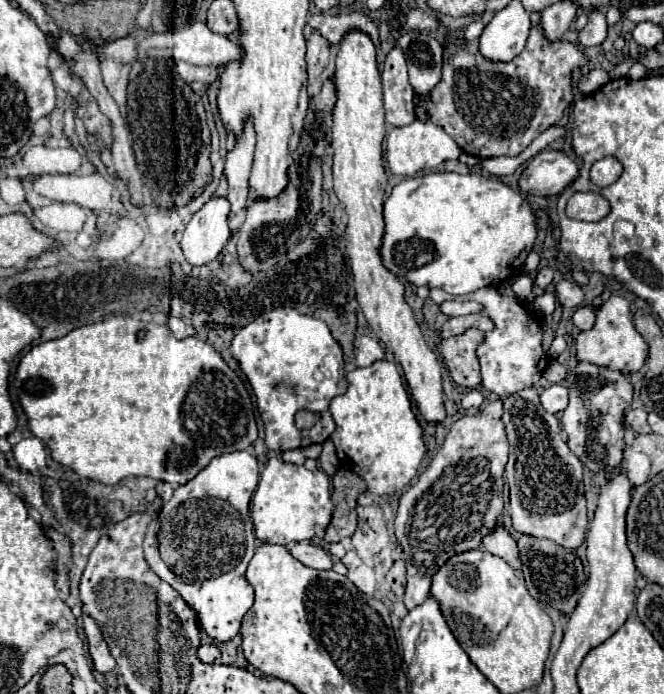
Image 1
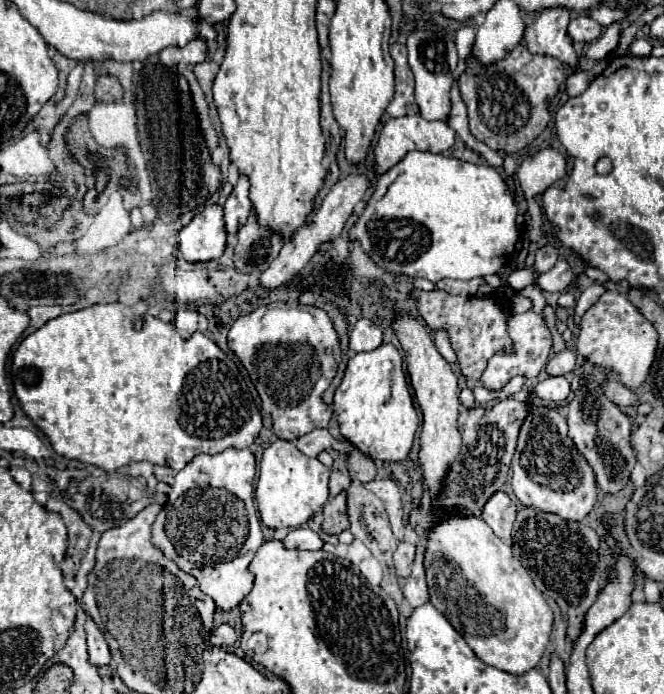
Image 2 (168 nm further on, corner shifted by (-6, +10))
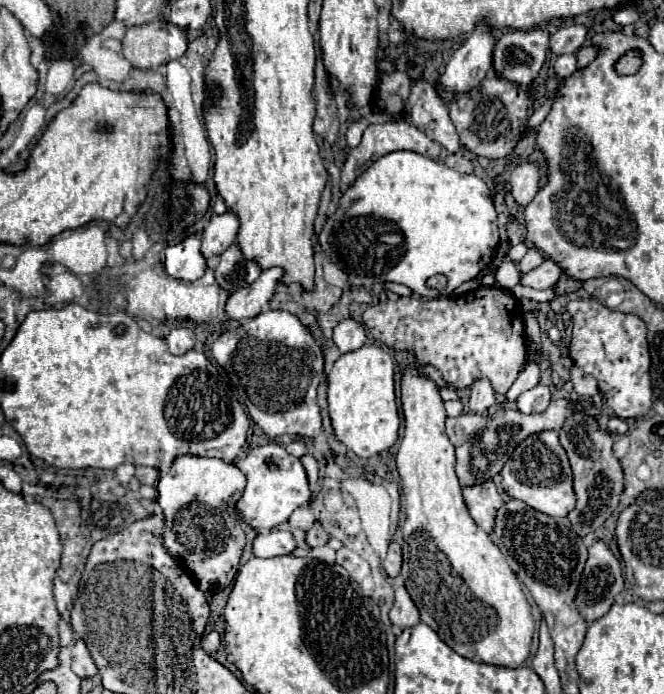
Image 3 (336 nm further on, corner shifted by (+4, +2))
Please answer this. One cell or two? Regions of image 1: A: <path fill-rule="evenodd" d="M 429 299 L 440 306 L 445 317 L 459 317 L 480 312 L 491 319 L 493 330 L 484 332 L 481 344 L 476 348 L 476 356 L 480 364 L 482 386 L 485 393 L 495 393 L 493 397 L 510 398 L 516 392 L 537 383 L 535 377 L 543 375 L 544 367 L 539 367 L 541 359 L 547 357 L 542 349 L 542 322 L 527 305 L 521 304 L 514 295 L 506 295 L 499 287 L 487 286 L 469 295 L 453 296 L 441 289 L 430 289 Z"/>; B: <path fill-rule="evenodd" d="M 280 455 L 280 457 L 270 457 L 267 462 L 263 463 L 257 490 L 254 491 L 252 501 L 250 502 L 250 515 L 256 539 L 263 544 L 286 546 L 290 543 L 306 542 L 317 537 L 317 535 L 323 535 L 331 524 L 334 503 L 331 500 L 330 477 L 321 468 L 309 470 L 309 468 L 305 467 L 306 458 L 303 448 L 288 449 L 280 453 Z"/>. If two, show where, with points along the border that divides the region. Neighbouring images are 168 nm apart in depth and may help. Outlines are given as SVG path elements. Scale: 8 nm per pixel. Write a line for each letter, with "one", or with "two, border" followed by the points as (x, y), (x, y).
A: two, border (440, 306), (447, 299), (475, 301), (480, 305), (480, 311)
B: two, border (280, 456), (286, 462), (304, 464)

